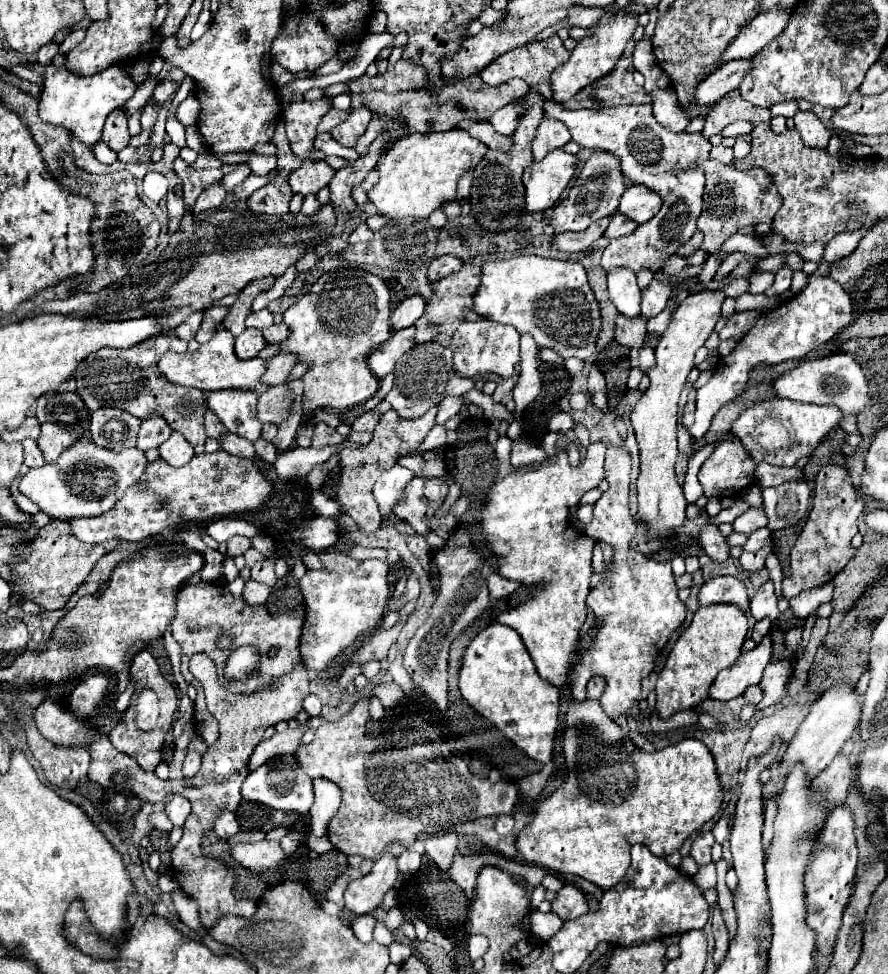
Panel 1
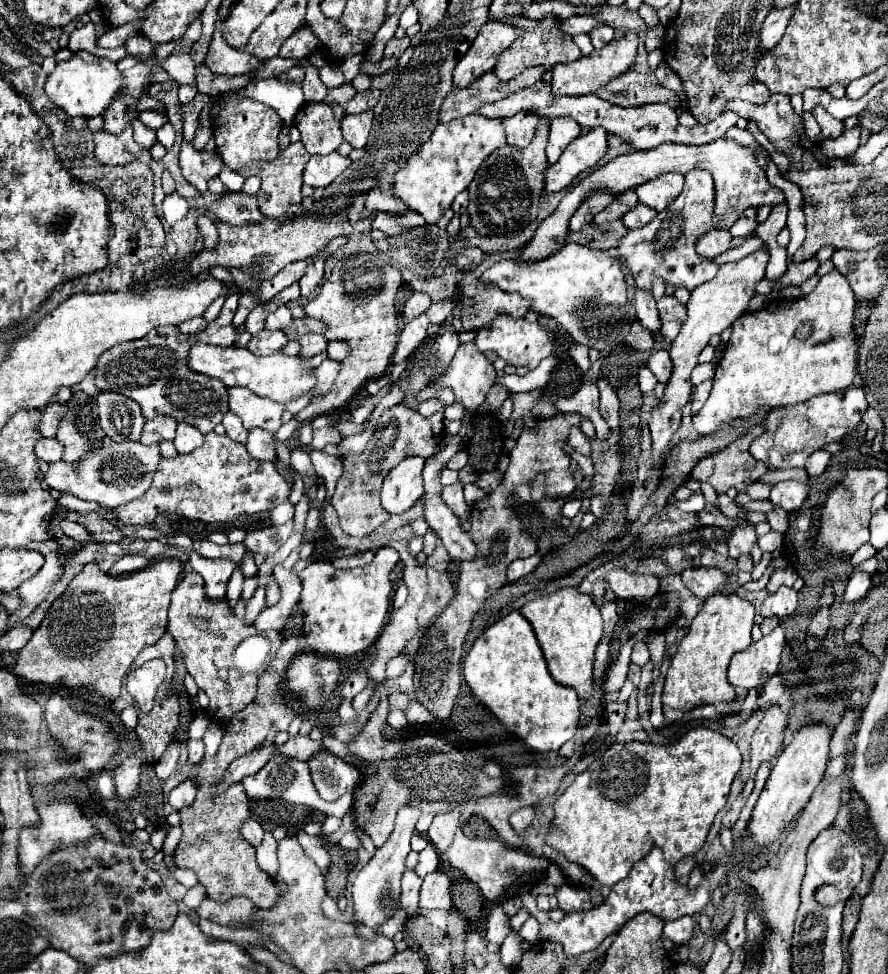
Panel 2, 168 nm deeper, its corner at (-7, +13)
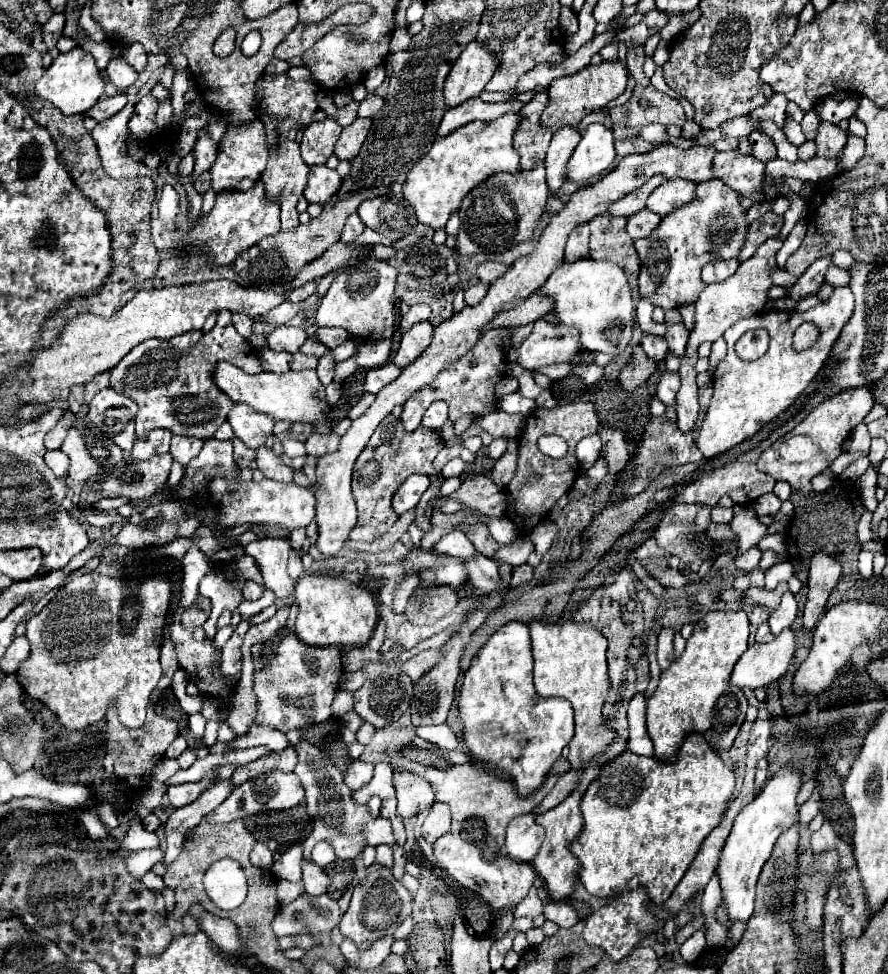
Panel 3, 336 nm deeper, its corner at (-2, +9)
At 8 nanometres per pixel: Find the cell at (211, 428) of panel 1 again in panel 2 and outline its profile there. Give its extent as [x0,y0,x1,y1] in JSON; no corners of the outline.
[223,410,247,444]

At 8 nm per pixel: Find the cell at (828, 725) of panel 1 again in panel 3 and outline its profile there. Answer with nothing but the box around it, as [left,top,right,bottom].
[716,768,802,922]

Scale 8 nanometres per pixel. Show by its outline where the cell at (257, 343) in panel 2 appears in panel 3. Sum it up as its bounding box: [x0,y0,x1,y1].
[260,348,292,372]

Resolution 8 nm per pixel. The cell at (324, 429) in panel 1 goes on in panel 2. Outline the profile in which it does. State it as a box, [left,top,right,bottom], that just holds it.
[311,426,341,450]

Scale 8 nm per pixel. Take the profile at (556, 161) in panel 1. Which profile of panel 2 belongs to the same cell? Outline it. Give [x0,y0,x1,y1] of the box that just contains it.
[545,130,607,194]

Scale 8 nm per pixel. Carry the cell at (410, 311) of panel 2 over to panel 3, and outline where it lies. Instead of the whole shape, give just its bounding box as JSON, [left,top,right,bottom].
[400,304,430,332]

